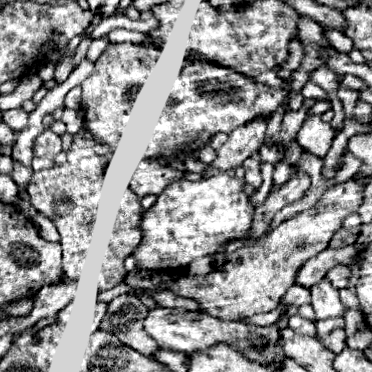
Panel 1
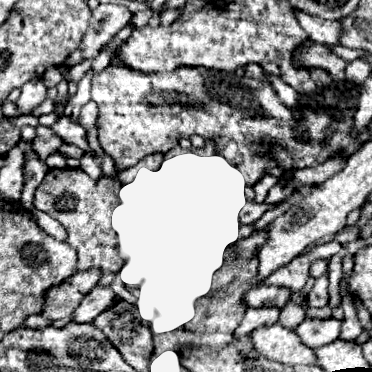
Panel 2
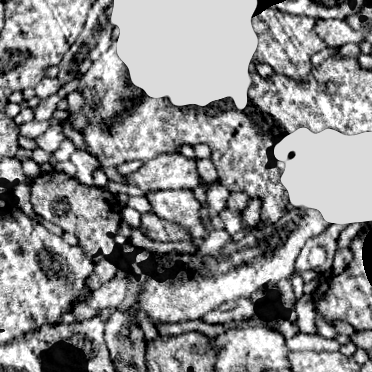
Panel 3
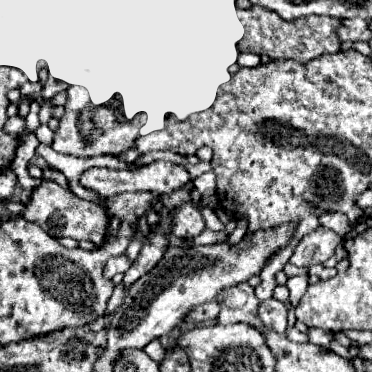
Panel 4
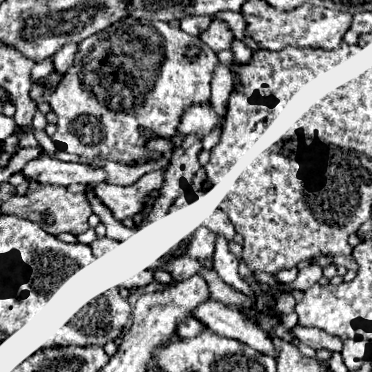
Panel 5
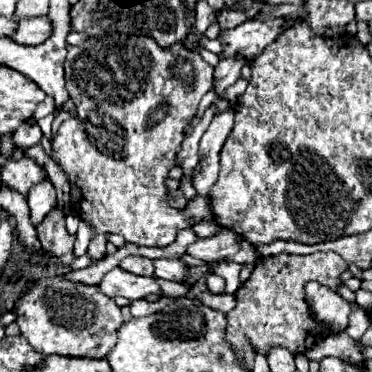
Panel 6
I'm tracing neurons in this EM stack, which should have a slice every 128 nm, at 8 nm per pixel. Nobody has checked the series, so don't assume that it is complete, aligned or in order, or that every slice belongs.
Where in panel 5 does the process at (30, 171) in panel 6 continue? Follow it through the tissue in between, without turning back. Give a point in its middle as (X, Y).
(44, 170)

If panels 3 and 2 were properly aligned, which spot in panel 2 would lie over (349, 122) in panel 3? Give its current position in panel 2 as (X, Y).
(355, 127)

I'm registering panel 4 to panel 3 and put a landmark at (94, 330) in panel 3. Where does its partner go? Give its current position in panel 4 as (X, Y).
(99, 330)

